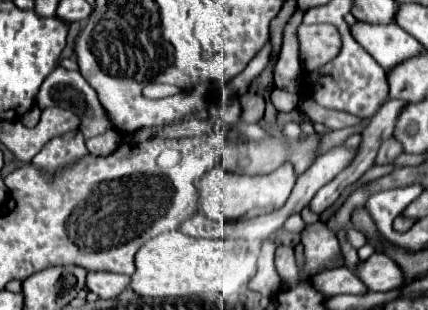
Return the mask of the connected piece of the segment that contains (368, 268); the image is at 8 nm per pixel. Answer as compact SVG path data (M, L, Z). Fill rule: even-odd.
M374 252L366 262L360 262L358 276L372 292L396 290L406 282L406 274L402 272L402 268L390 256L378 252Z

